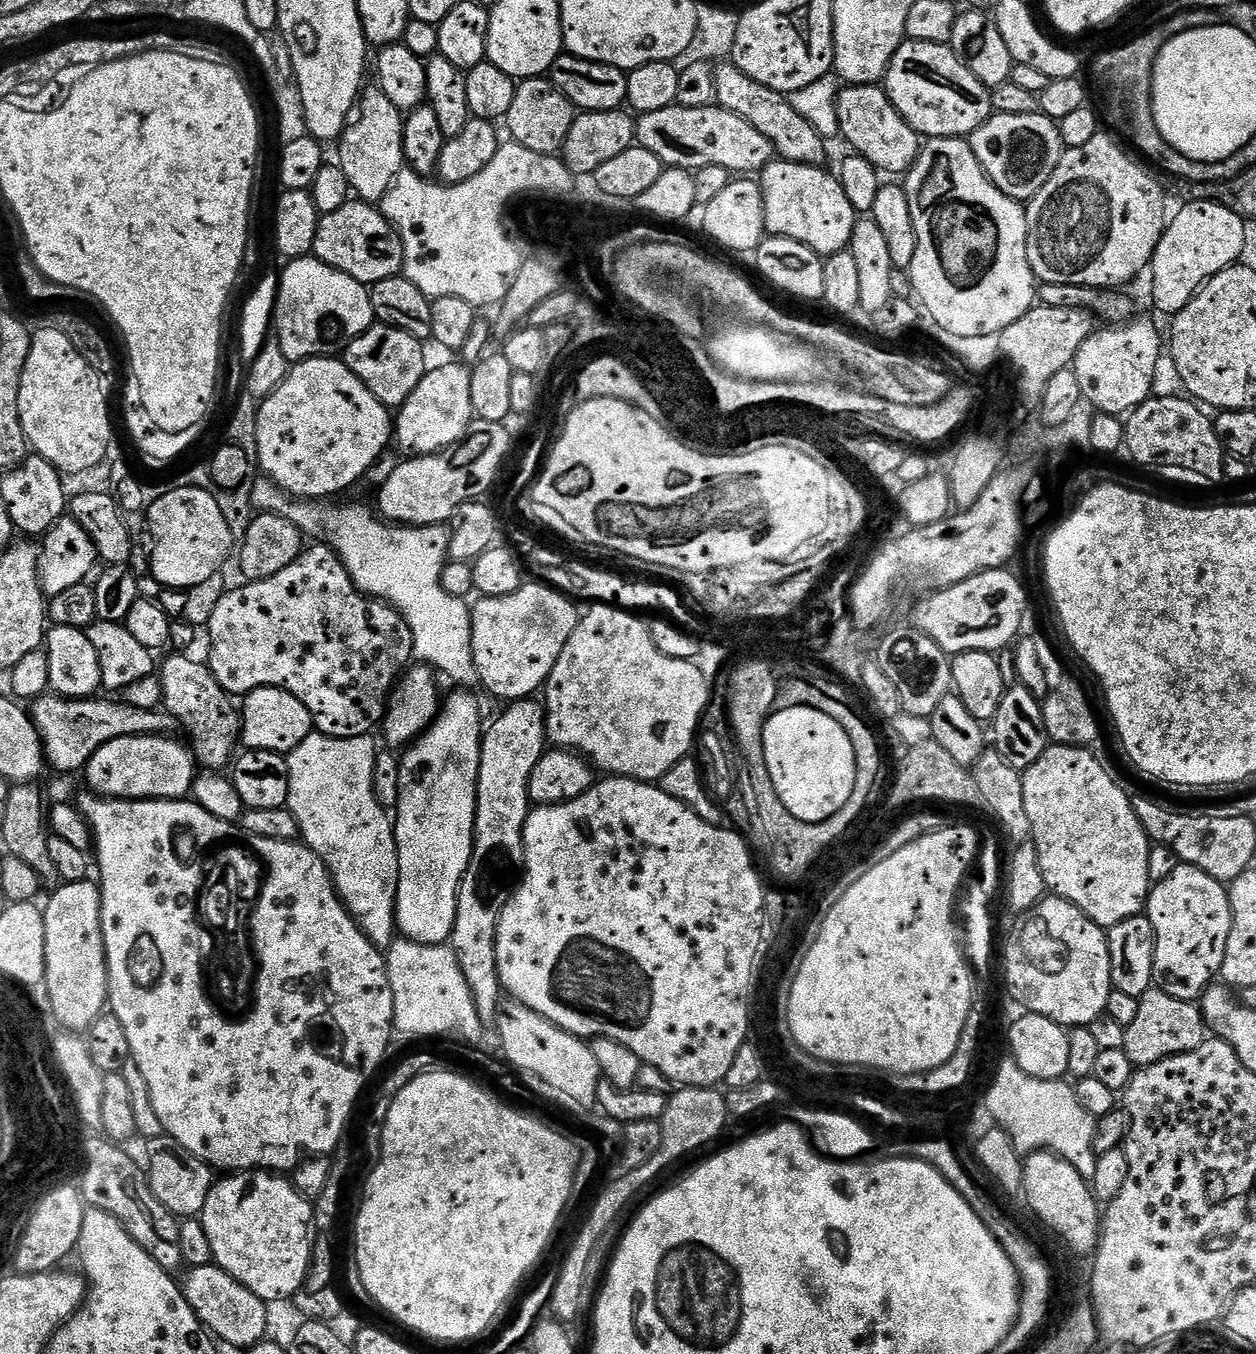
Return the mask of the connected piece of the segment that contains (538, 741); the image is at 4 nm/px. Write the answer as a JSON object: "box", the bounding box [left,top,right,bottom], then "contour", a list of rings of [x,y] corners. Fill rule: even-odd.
{"box":[450,698,548,1026],"contour":[[[532,698],[513,700],[505,708],[508,709],[490,724],[480,741],[476,833],[470,866],[466,866],[466,874],[458,890],[458,910],[450,941],[458,966],[462,966],[462,974],[466,974],[478,1018],[482,1018],[486,1026],[495,1025],[502,1012],[496,953],[498,918],[524,874],[524,823],[530,811],[528,783],[530,774],[534,774],[534,766],[538,766],[544,756],[548,740],[543,703]]]}

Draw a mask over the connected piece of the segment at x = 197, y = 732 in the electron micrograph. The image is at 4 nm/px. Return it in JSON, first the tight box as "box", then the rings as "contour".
{"box":[158,654,242,770],"contour":[[[172,654],[158,668],[162,686],[163,711],[175,718],[181,729],[192,735],[190,751],[199,767],[204,770],[224,770],[233,763],[242,740],[242,716],[234,705],[233,697],[214,678],[207,663],[191,660],[188,654]]]}

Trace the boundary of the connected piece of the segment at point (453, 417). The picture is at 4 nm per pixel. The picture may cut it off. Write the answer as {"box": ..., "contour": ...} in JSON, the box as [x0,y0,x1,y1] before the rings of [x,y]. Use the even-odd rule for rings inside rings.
{"box":[394,364,474,456],"contour":[[[440,364],[437,368],[429,367],[425,371],[422,382],[414,386],[414,394],[406,398],[406,402],[401,404],[394,416],[394,440],[405,448],[405,453],[412,456],[429,456],[431,452],[441,452],[443,448],[449,448],[452,444],[457,444],[468,431],[468,425],[474,419],[472,403],[470,402],[470,378],[472,368],[464,364]]]}

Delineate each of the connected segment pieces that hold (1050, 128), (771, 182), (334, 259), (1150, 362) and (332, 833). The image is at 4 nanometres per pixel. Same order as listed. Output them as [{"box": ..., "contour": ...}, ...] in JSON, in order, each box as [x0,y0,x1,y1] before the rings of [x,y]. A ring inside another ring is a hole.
[{"box":[967,110,1065,202],"contour":[[[1039,110],[1034,114],[993,114],[967,137],[967,142],[990,182],[1002,194],[1021,202],[1032,200],[1046,186],[1065,151],[1057,121]]]},{"box":[758,158,858,258],"contour":[[[773,158],[758,176],[758,191],[762,201],[762,223],[768,236],[794,238],[802,246],[810,246],[827,258],[845,251],[851,245],[852,231],[858,219],[846,190],[839,179],[815,164],[795,164],[789,160]]]},{"box":[312,198,404,286],"contour":[[[359,198],[349,199],[340,209],[321,215],[312,252],[316,259],[350,274],[350,278],[365,286],[399,277],[404,270],[400,235],[379,207]]]},{"box":[1070,320,1162,416],"contour":[[[1132,320],[1104,326],[1082,342],[1070,367],[1080,387],[1080,395],[1096,407],[1097,413],[1120,416],[1137,408],[1152,393],[1154,364],[1162,354],[1160,332],[1152,320]]]},{"box":[287,730,398,950],"contour":[[[313,730],[294,751],[287,753],[288,787],[287,807],[300,827],[303,843],[320,855],[320,860],[332,875],[332,883],[340,900],[356,924],[370,938],[375,948],[387,950],[397,939],[396,895],[398,894],[398,850],[391,815],[384,813],[376,801],[376,739],[375,735],[358,738],[334,738]]]}]

